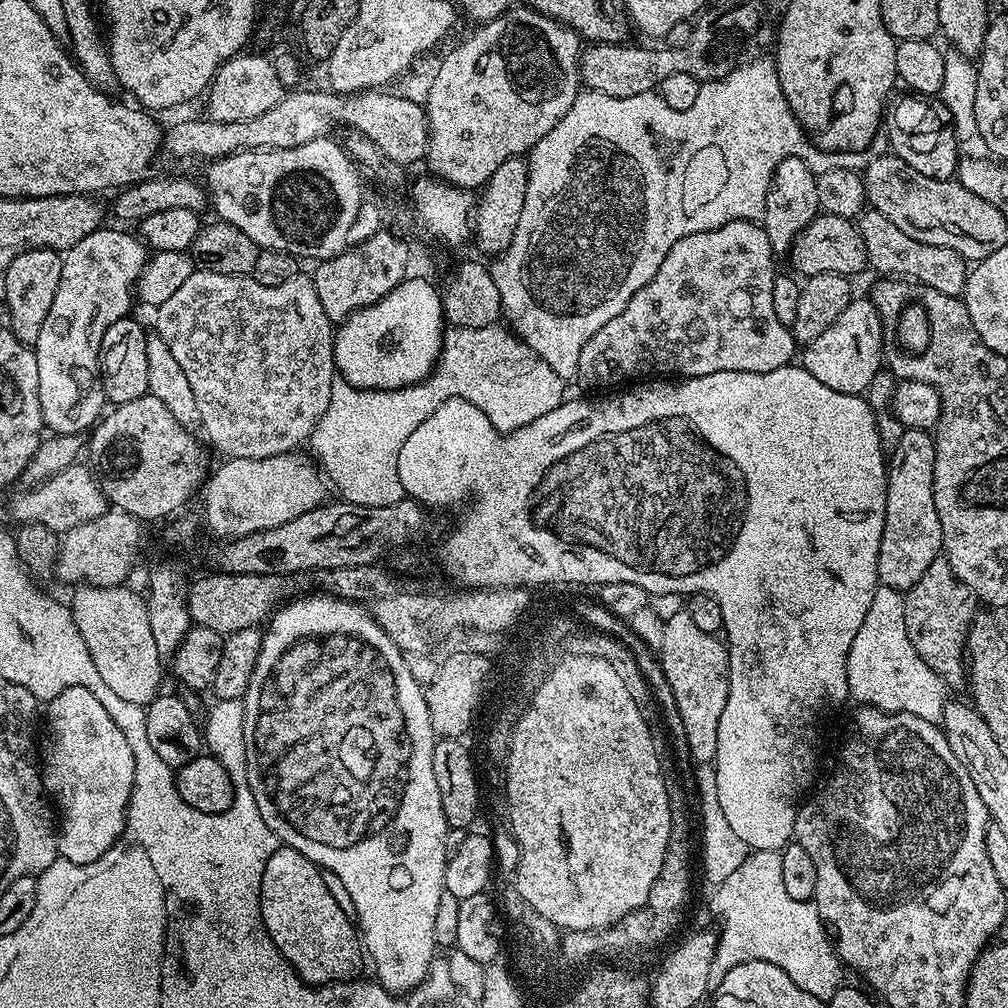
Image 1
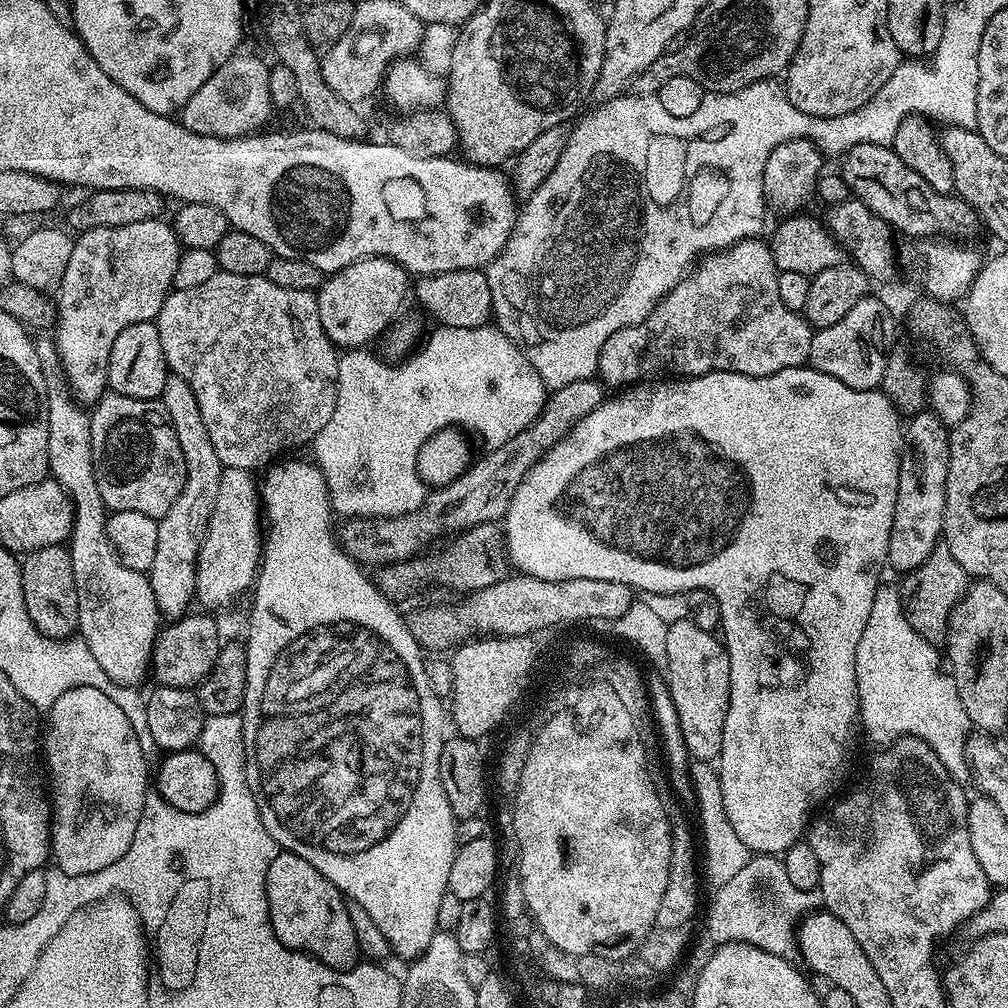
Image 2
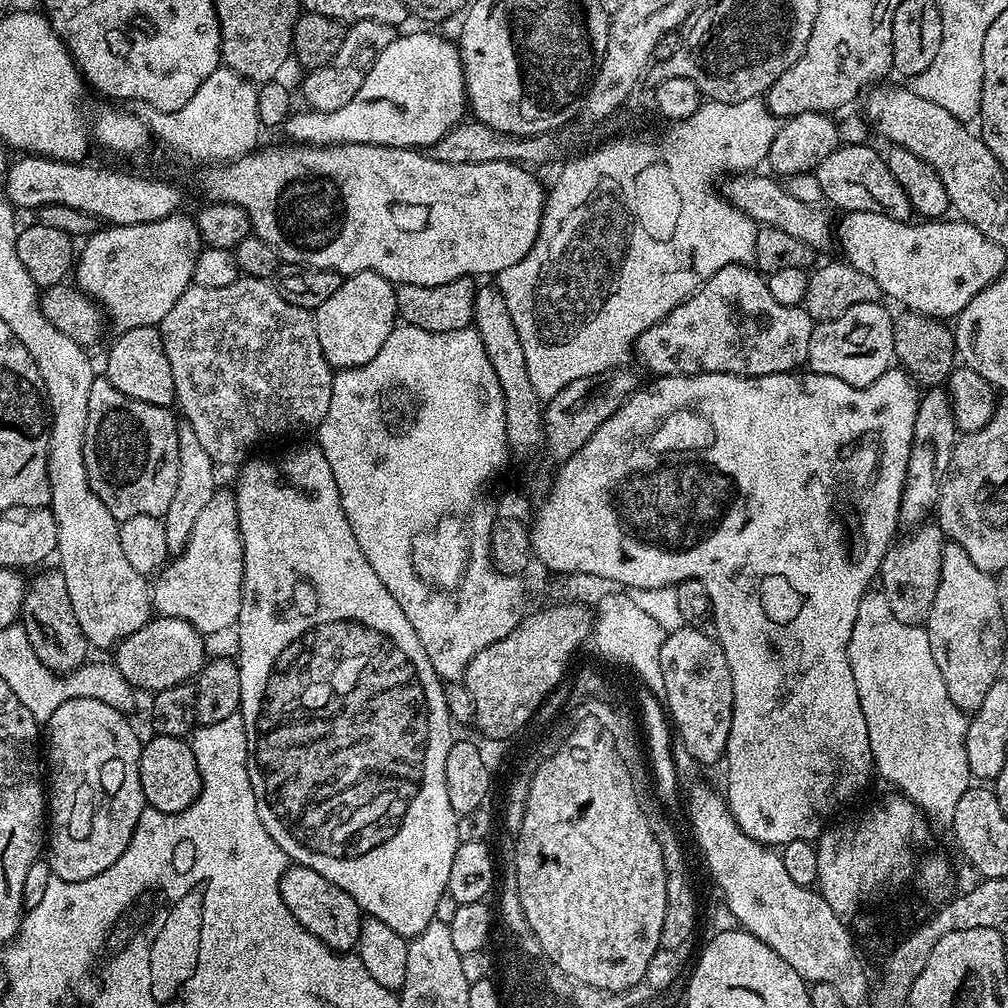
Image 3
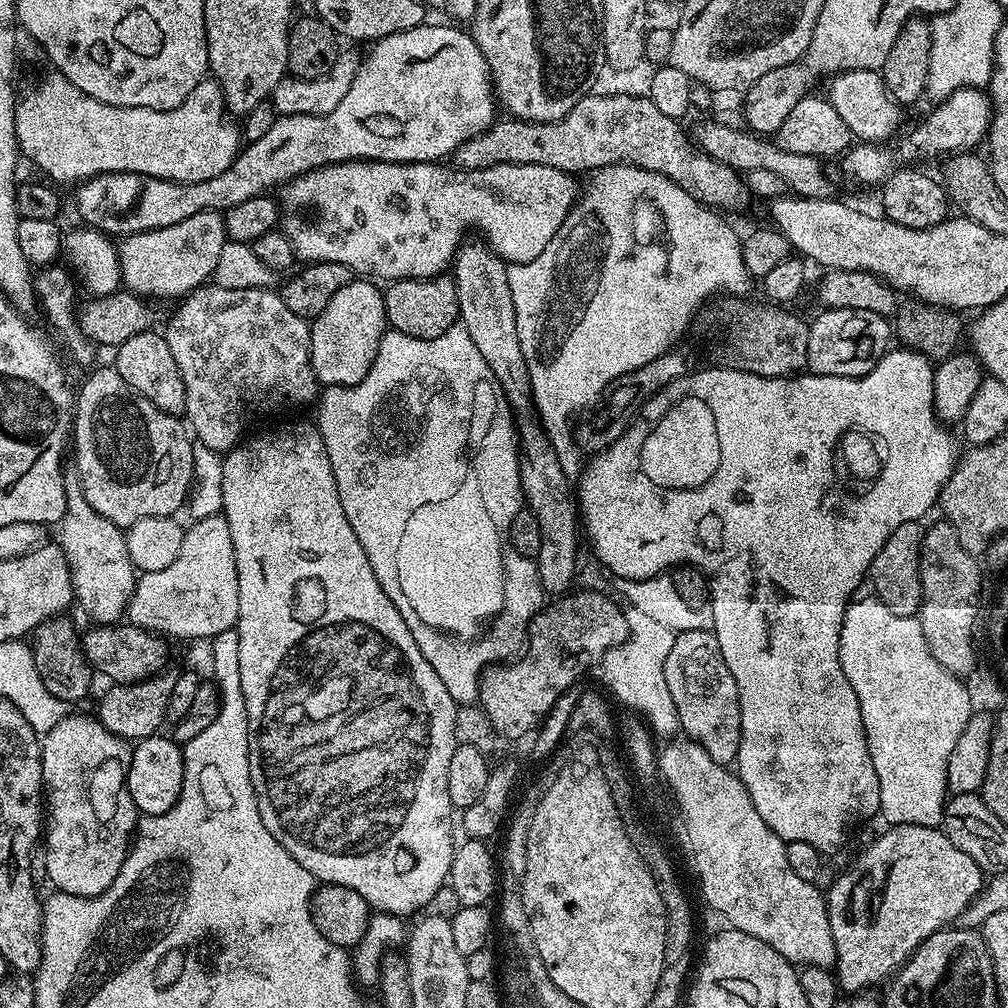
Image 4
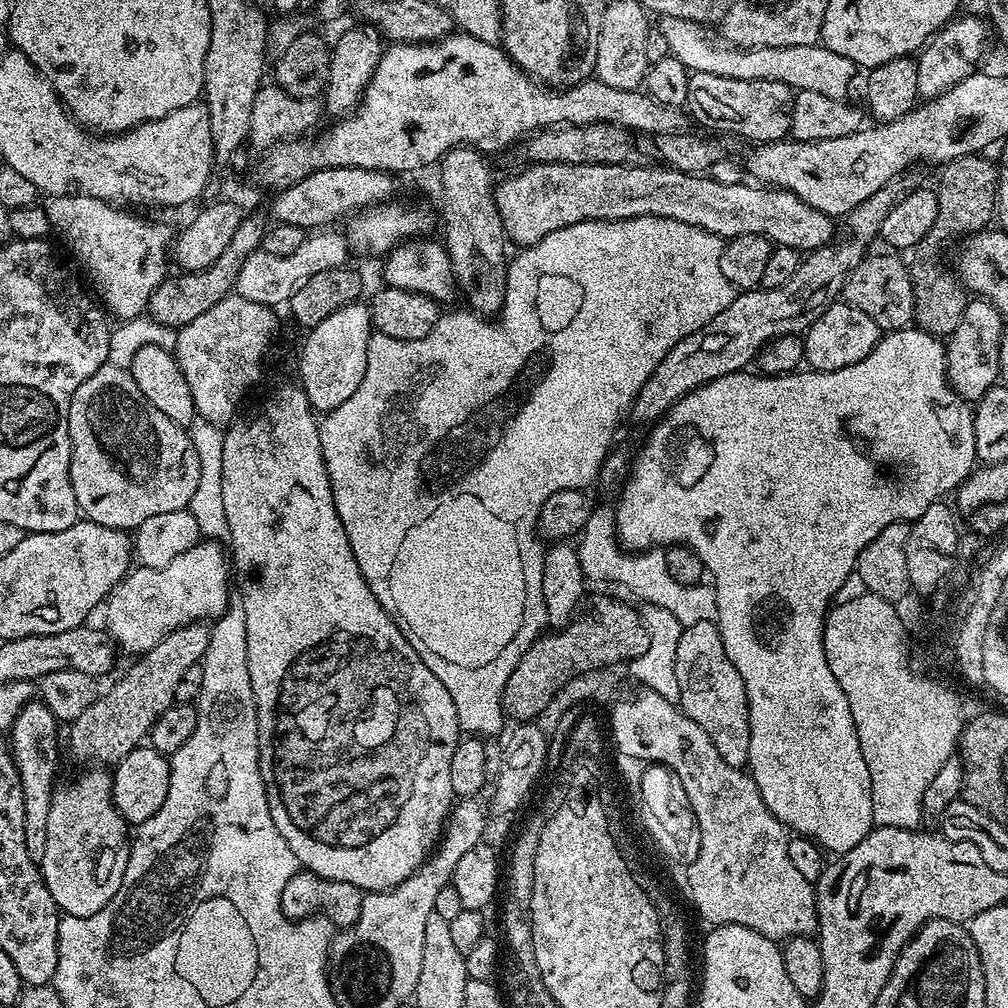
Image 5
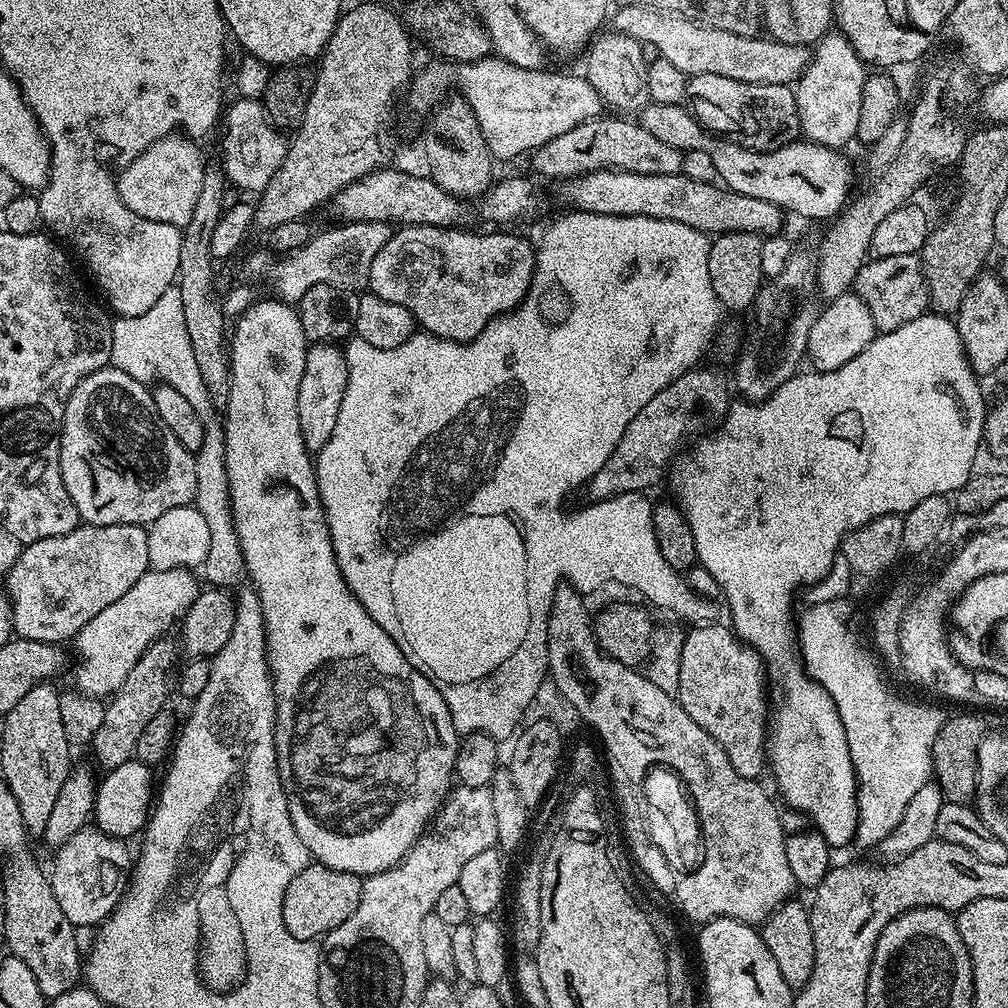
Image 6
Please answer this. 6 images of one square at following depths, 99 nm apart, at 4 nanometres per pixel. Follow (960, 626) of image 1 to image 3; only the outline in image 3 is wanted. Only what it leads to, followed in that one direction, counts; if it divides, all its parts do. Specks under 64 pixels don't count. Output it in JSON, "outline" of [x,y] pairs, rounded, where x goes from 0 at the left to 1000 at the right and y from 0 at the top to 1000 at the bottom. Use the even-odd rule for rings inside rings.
{"outline":[[[919,518],[906,528],[909,529],[902,536],[886,539],[882,544],[873,559],[871,579],[881,592],[883,605],[887,605],[891,617],[916,620],[927,601],[938,533],[929,518]]]}

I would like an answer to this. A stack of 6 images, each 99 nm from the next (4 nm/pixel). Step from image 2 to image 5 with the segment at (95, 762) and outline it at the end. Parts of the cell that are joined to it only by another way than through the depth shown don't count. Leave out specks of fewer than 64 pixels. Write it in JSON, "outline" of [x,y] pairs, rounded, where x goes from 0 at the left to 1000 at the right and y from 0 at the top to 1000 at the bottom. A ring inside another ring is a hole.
{"outline":[[[93,766],[83,771],[76,782],[71,782],[68,786],[60,785],[52,787],[50,812],[46,817],[46,843],[43,851],[38,854],[38,860],[44,878],[50,883],[56,900],[63,908],[92,909],[120,888],[127,858],[129,821],[111,797],[111,783],[106,769]]]}

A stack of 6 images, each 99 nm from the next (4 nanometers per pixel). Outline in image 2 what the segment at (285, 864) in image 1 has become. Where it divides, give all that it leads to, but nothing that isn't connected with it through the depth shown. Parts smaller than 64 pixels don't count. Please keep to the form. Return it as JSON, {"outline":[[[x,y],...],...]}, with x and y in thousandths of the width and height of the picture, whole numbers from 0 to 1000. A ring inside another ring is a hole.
{"outline":[[[275,844],[272,855],[264,863],[264,895],[272,927],[283,938],[305,944],[328,960],[353,959],[359,947],[344,906],[344,892],[304,851]]]}

